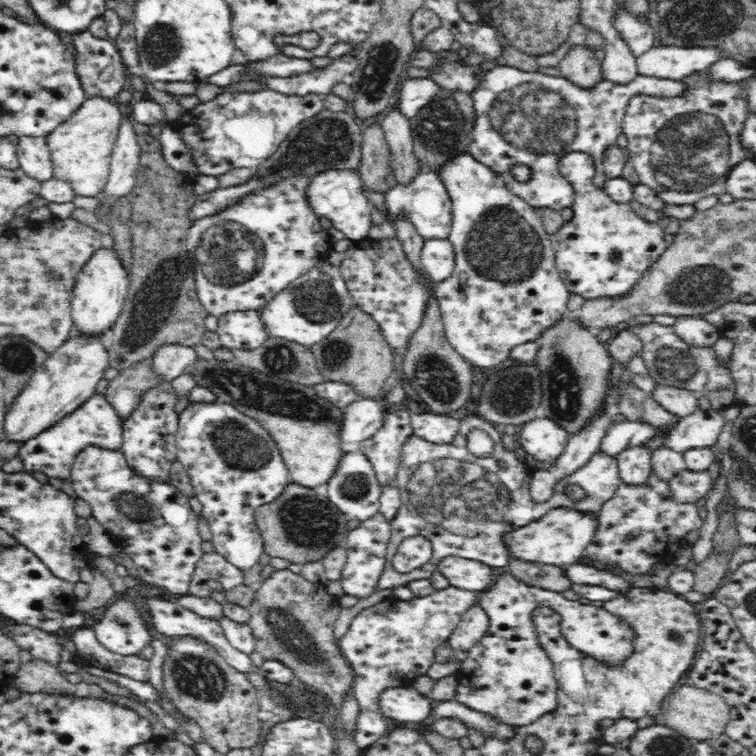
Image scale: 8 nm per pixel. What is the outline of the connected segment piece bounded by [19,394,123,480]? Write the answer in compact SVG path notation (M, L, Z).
M95 394L80 408L67 414L38 436L28 439L19 452L25 464L24 471L32 474L41 472L50 477L69 479L71 468L76 458L93 446L104 450L121 450L123 420L117 415L115 408L103 395Z

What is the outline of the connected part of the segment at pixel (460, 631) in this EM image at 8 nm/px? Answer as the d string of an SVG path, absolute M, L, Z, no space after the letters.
M478 604L464 614L462 622L448 640L458 661L468 658L468 652L489 633L490 625L488 613Z

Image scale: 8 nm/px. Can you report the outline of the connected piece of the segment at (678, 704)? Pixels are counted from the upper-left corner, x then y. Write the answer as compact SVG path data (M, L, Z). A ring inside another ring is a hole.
M681 685L665 698L664 708L668 710L662 722L665 725L682 732L684 736L696 741L712 741L720 734L726 733L731 721L731 708L725 700L713 692L690 685Z

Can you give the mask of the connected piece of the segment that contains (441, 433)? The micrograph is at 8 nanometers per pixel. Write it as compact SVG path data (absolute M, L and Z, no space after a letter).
M410 413L410 427L412 427L413 434L418 438L428 440L428 442L435 442L436 444L452 442L459 426L460 420L446 414Z

